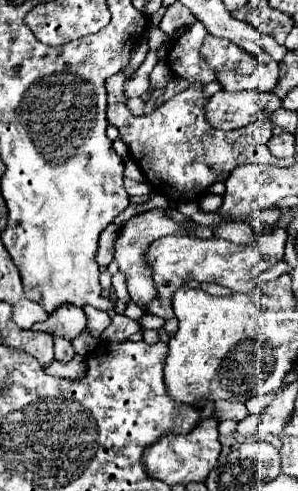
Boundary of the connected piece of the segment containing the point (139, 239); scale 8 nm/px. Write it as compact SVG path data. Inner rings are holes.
M154 209L154 211L146 211L146 213L140 213L136 217L132 217L124 227L122 227L122 233L118 235L116 243L114 243L114 261L118 263L120 271L126 275L126 285L128 285L128 293L132 297L132 301L146 311L146 307L150 305L150 301L156 297L156 287L154 287L154 281L152 281L152 269L150 269L150 263L146 259L146 251L148 247L158 241L160 237L164 235L176 235L183 234L187 231L194 231L194 221L190 217L184 219L184 223L176 223L174 219L166 217L162 209Z

